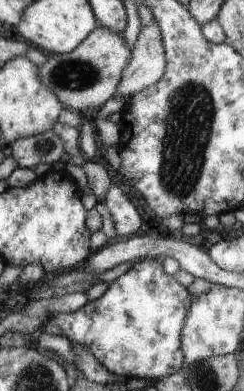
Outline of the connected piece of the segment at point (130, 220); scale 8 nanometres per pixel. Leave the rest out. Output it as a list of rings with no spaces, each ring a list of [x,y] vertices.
[[[112,183],[104,197],[103,203],[108,206],[117,235],[120,237],[136,236],[143,219],[124,191]]]

